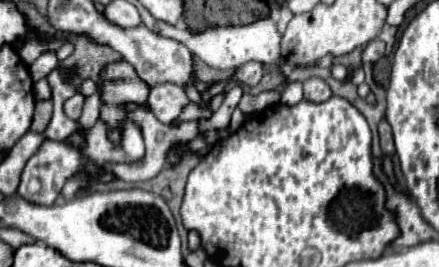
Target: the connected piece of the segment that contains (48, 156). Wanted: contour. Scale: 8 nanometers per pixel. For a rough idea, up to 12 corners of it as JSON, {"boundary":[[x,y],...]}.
{"boundary":[[44,138],[18,194],[52,206],[82,166],[80,152]]}

